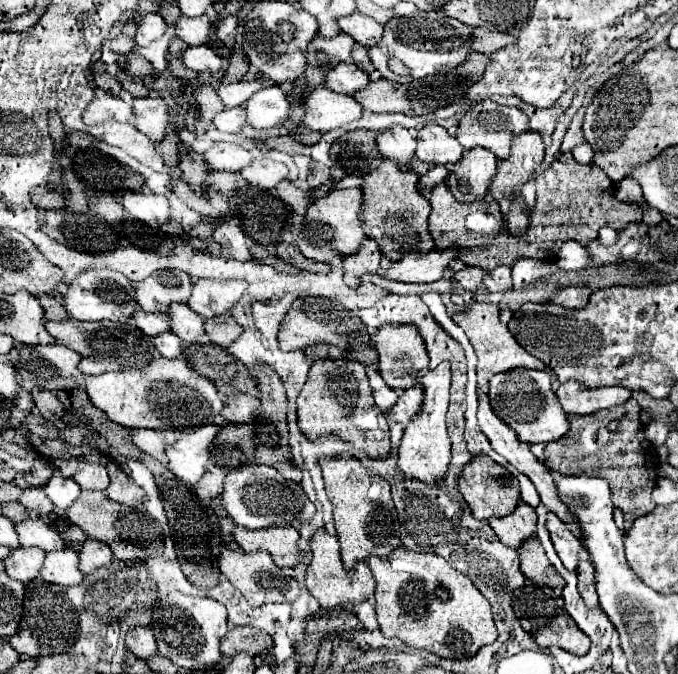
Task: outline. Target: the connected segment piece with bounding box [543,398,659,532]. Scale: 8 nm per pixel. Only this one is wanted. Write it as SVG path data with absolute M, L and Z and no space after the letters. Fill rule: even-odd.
M629 398L625 404L615 408L597 410L595 414L569 414L569 432L555 442L545 446L543 464L563 476L597 476L605 478L611 486L613 504L619 506L625 514L627 532L633 522L651 512L655 504L651 504L651 490L657 482L659 456L655 446L645 438L645 426L637 418L639 404ZM611 420L619 420L619 428L615 432L607 430ZM629 492L635 492L635 500L629 500Z

